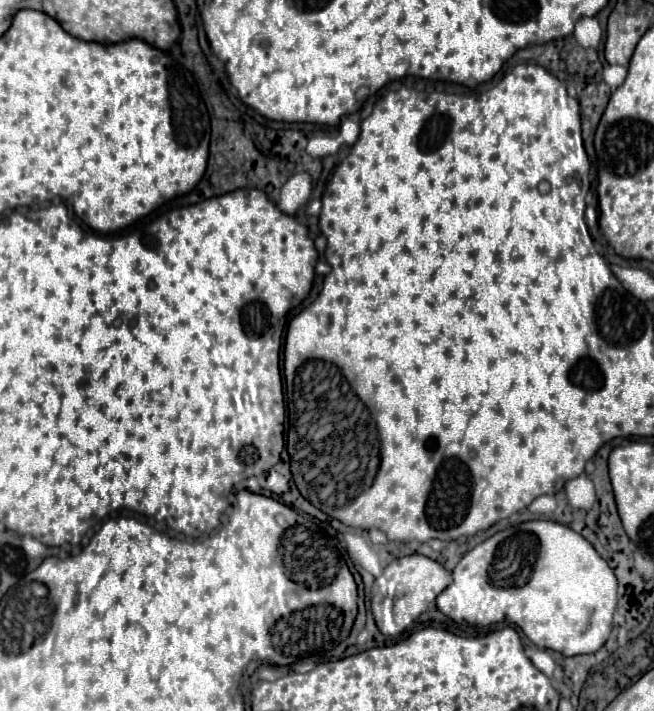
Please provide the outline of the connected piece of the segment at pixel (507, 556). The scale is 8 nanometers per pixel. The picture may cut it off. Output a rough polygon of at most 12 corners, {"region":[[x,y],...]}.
{"region":[[569,526],[477,544],[437,608],[563,656],[607,642],[617,578]]}

